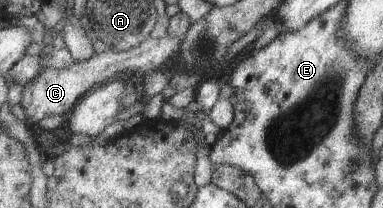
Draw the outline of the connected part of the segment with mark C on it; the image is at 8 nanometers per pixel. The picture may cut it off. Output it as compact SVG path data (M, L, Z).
M169 32L162 38L148 37L139 45L127 51L104 51L96 53L87 61L67 66L66 68L43 68L28 84L25 84L20 104L24 108L26 122L38 124L44 117L50 115L68 116L75 104L88 92L112 80L120 72L135 72L137 75L158 70L164 66L170 56L179 53L183 37L176 37Z

